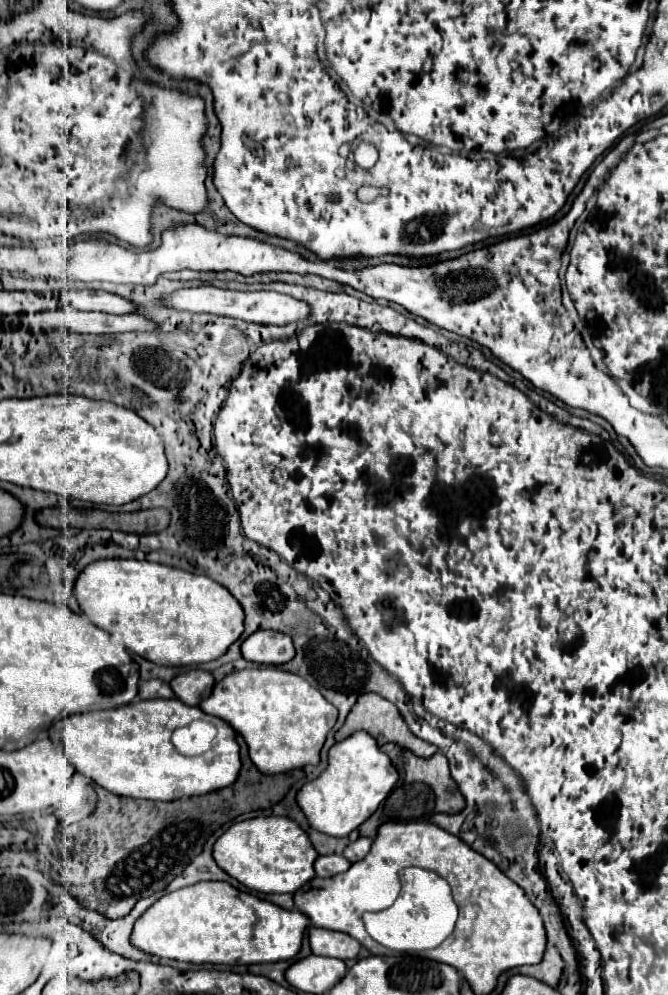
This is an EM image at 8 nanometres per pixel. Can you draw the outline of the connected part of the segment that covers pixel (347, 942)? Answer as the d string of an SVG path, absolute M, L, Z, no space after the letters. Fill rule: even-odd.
M312 926L308 938L310 938L312 954L328 956L328 958L350 960L350 958L356 958L362 948L360 942L350 934L342 934L338 930L328 930L328 928Z

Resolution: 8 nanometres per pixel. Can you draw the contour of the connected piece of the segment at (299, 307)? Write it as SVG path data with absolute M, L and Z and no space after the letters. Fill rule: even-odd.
M198 286L198 288L186 288L178 290L170 296L164 296L164 304L168 308L178 308L178 310L190 310L190 312L212 312L218 316L232 316L232 318L242 318L246 322L254 324L276 324L276 326L286 326L292 322L306 320L312 314L310 304L296 300L288 294L280 292L234 292L234 290L222 290L216 286Z

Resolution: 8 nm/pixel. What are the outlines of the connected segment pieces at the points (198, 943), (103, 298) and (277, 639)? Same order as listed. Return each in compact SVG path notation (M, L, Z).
M198 882L176 892L164 894L156 900L146 914L134 924L134 944L146 954L160 958L174 958L190 964L258 964L280 962L294 958L304 940L304 932L310 928L310 918L298 910L284 910L268 900L260 900L254 894L234 888L228 882Z
M104 290L64 292L60 294L60 298L66 306L72 306L76 310L100 310L100 312L124 314L124 312L134 312L138 308L138 304L134 304L132 300L126 300L122 296L116 296Z
M258 630L242 642L242 656L260 664L286 664L294 658L292 638L276 630Z

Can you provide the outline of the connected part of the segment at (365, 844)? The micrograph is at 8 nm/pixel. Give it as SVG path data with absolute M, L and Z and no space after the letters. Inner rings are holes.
M360 836L356 842L352 842L352 844L346 846L344 856L346 856L350 862L358 862L358 860L362 860L362 858L370 852L370 846L372 846L372 838Z

